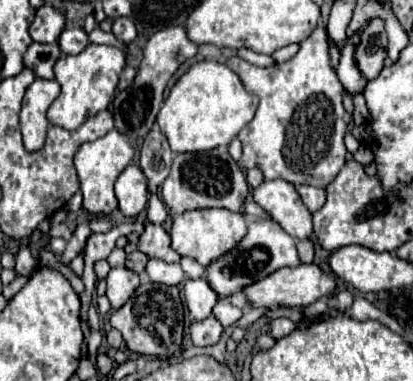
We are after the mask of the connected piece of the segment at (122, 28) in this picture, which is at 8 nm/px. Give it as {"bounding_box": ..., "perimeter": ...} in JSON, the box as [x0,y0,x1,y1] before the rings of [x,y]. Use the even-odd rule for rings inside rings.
{"bounding_box":[113,16,137,44],"perimeter":[[[125,16],[125,18],[117,18],[117,20],[113,22],[113,34],[115,34],[117,40],[121,40],[123,44],[129,44],[131,40],[135,40],[137,30],[135,30],[133,20],[131,20],[129,16]]]}

